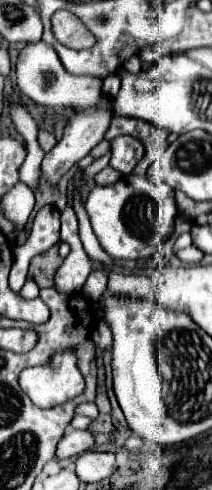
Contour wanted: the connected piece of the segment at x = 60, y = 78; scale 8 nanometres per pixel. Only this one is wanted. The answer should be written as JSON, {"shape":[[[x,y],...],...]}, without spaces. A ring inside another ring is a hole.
{"shape":[[[44,41],[40,43],[28,43],[20,53],[16,61],[16,85],[22,95],[32,99],[38,105],[44,107],[78,107],[78,109],[92,109],[96,103],[100,103],[100,87],[102,81],[86,75],[72,75],[64,69],[60,63],[56,51],[48,47]]]}

